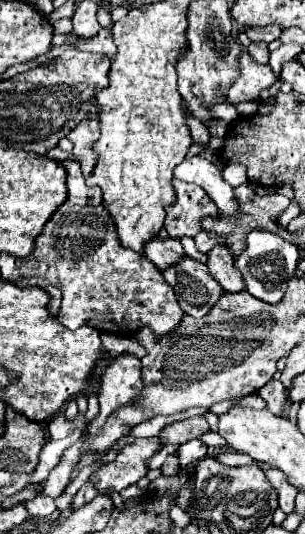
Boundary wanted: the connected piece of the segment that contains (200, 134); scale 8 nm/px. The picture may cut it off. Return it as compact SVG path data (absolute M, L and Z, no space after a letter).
M186 108L185 110L186 122L188 124L193 142L204 145L208 144L211 138L208 129L200 121L196 120L196 118L194 118Z

